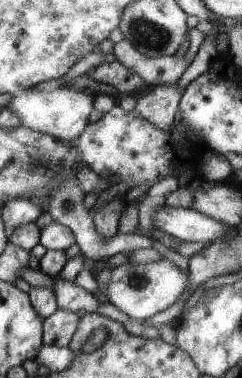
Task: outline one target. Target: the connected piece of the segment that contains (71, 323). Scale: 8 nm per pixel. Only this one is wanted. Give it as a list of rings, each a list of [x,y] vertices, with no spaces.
[[[63,308],[43,319],[43,342],[47,345],[67,347],[79,325],[77,312]]]

